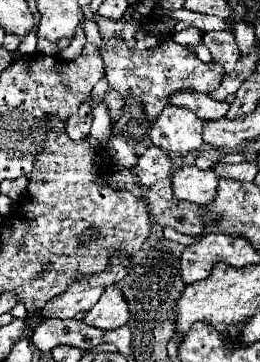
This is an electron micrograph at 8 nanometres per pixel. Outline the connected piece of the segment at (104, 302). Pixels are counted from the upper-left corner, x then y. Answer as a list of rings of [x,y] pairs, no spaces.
[[[110,285],[104,289],[98,303],[90,311],[86,311],[84,323],[104,329],[104,331],[112,331],[112,329],[126,325],[128,317],[130,315],[128,315],[126,301],[122,299],[122,291],[118,291],[118,287],[114,287],[114,285]]]

